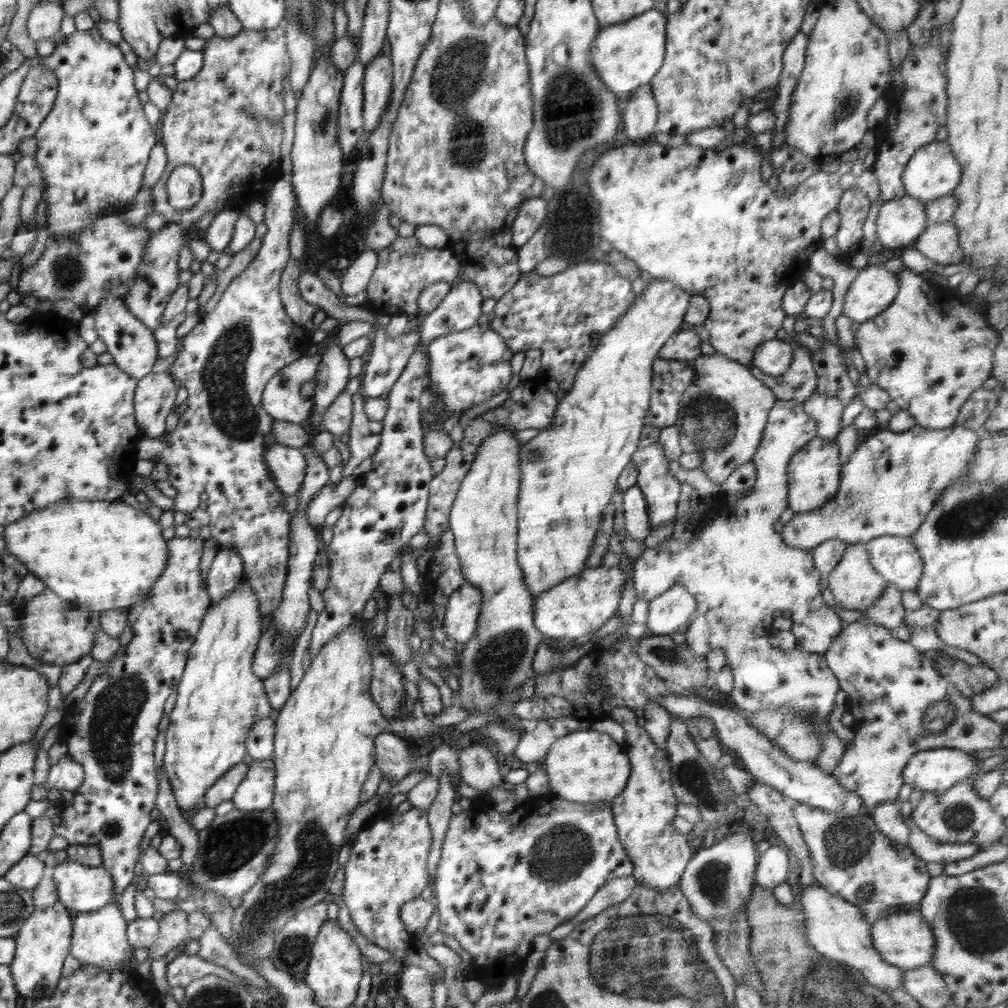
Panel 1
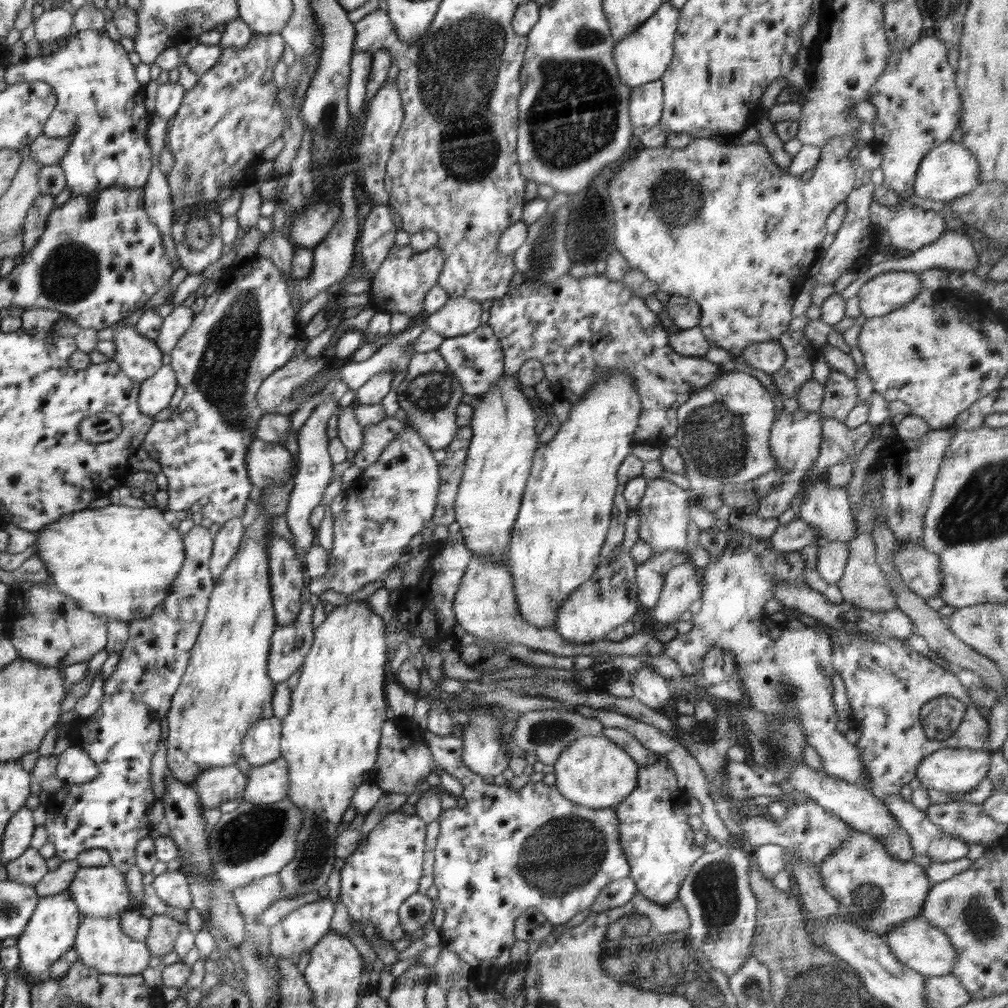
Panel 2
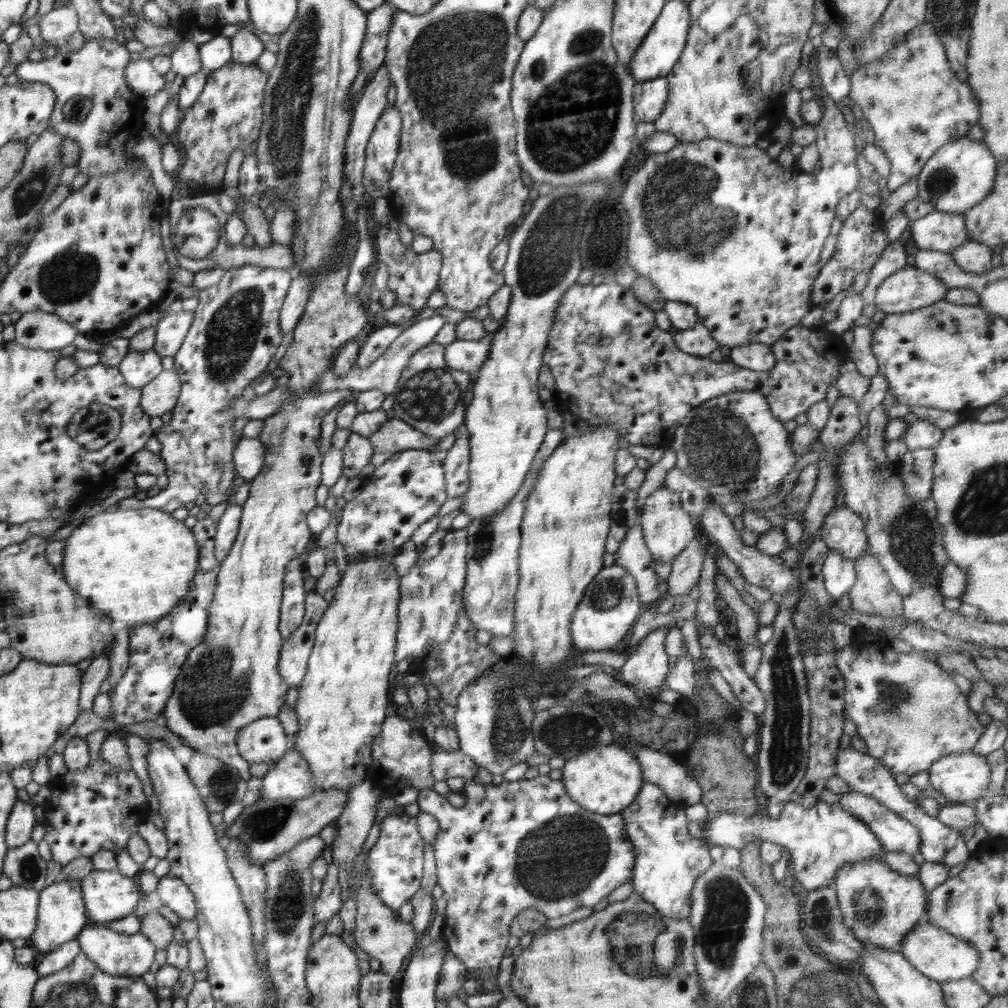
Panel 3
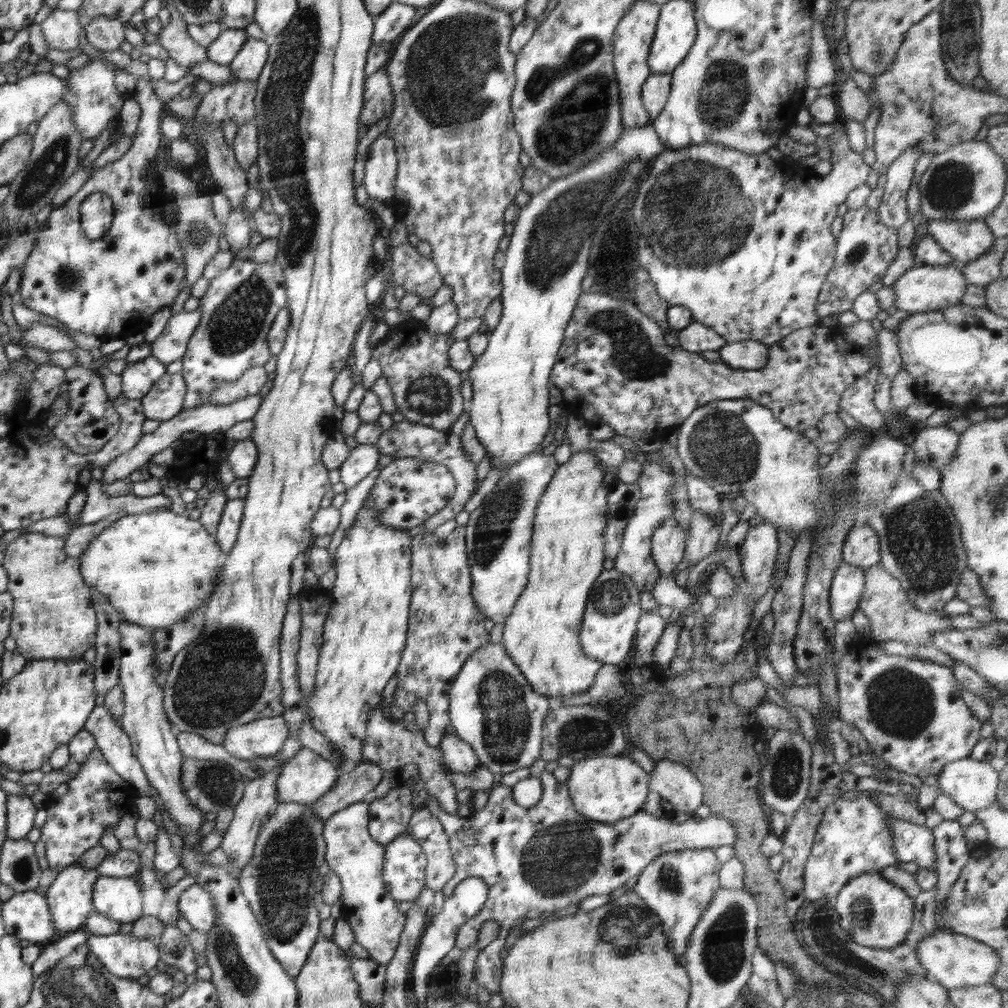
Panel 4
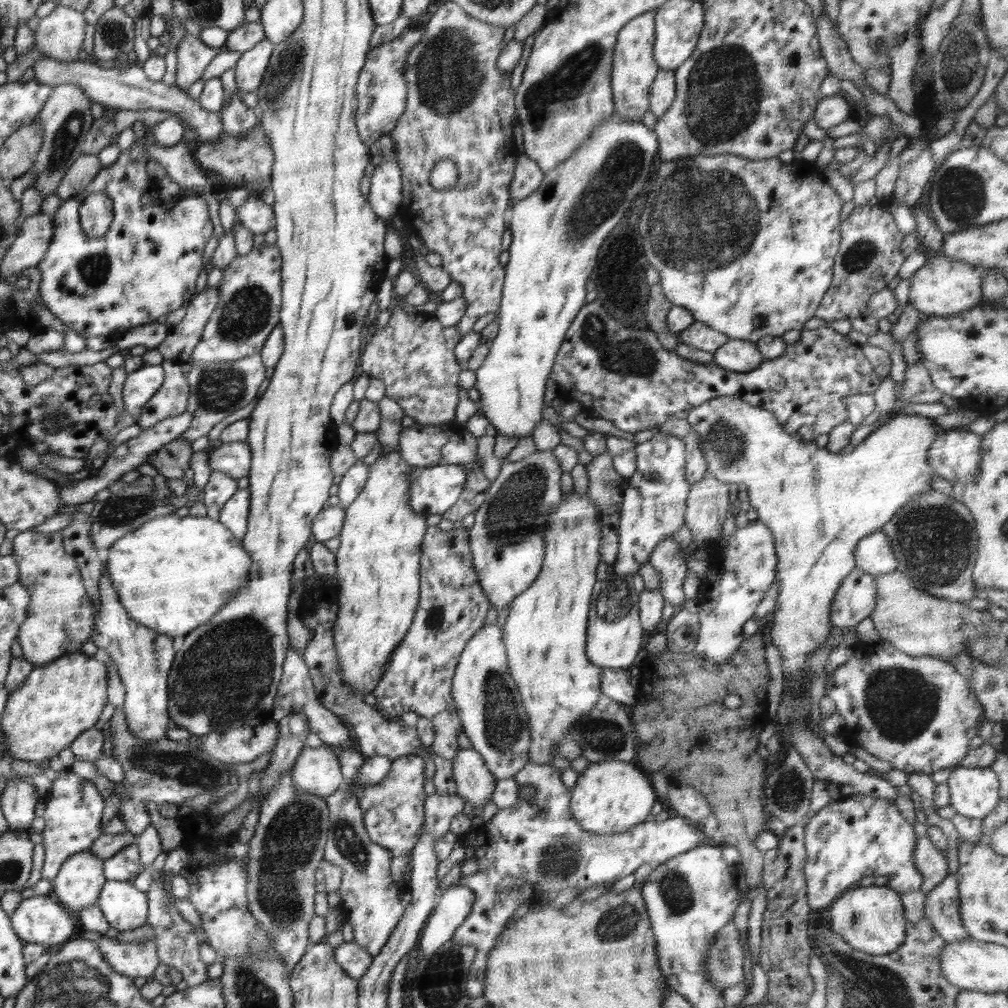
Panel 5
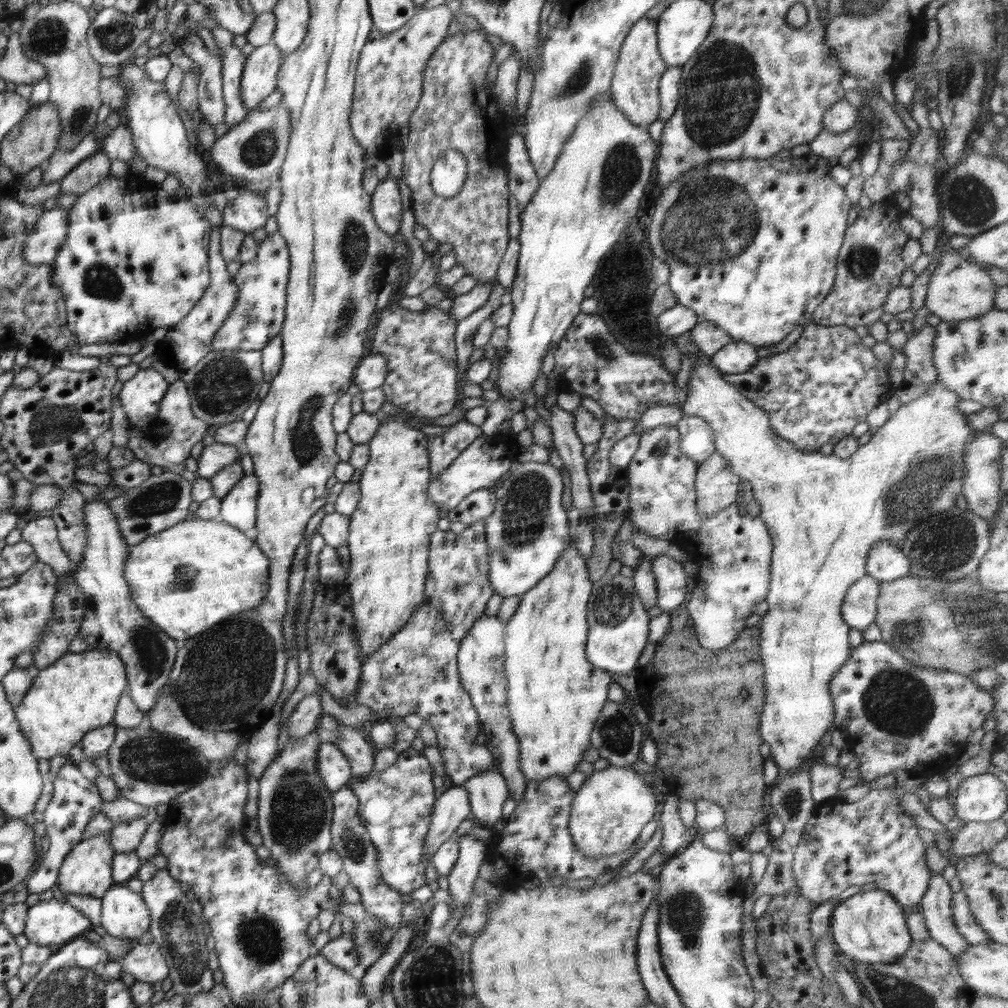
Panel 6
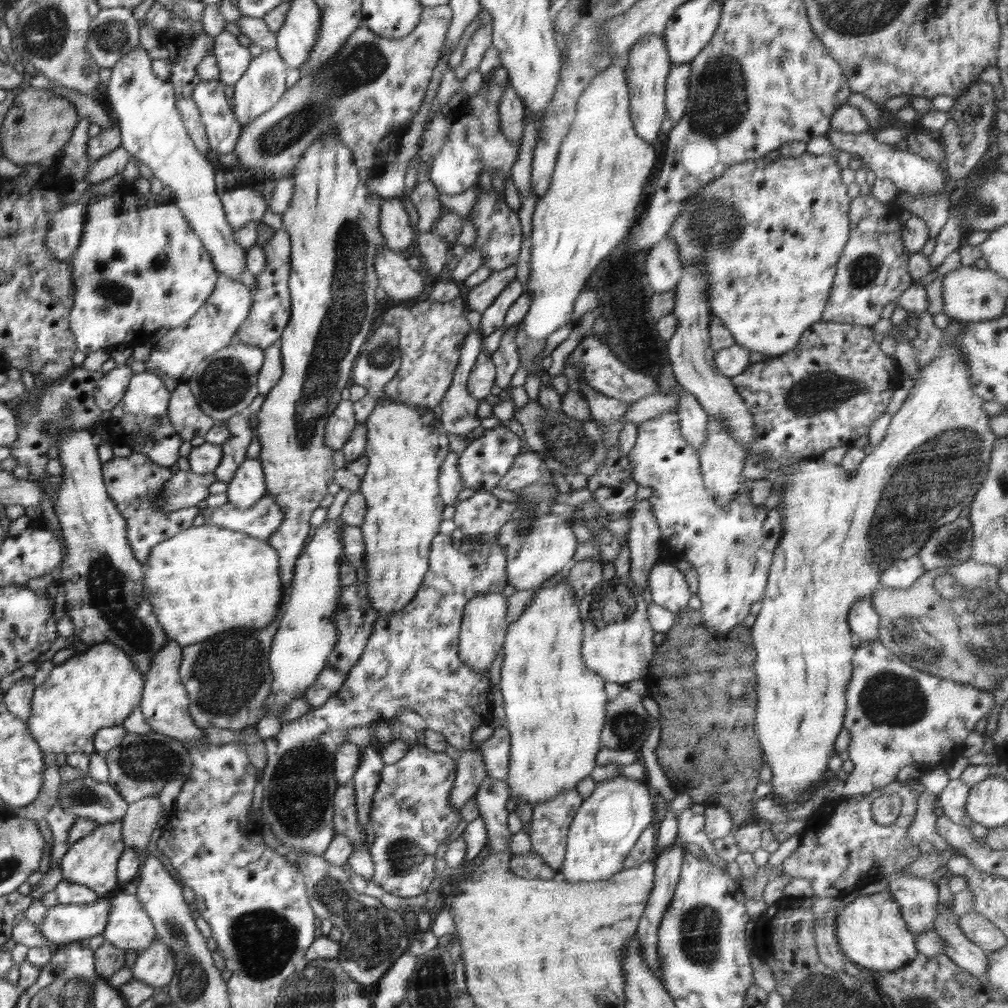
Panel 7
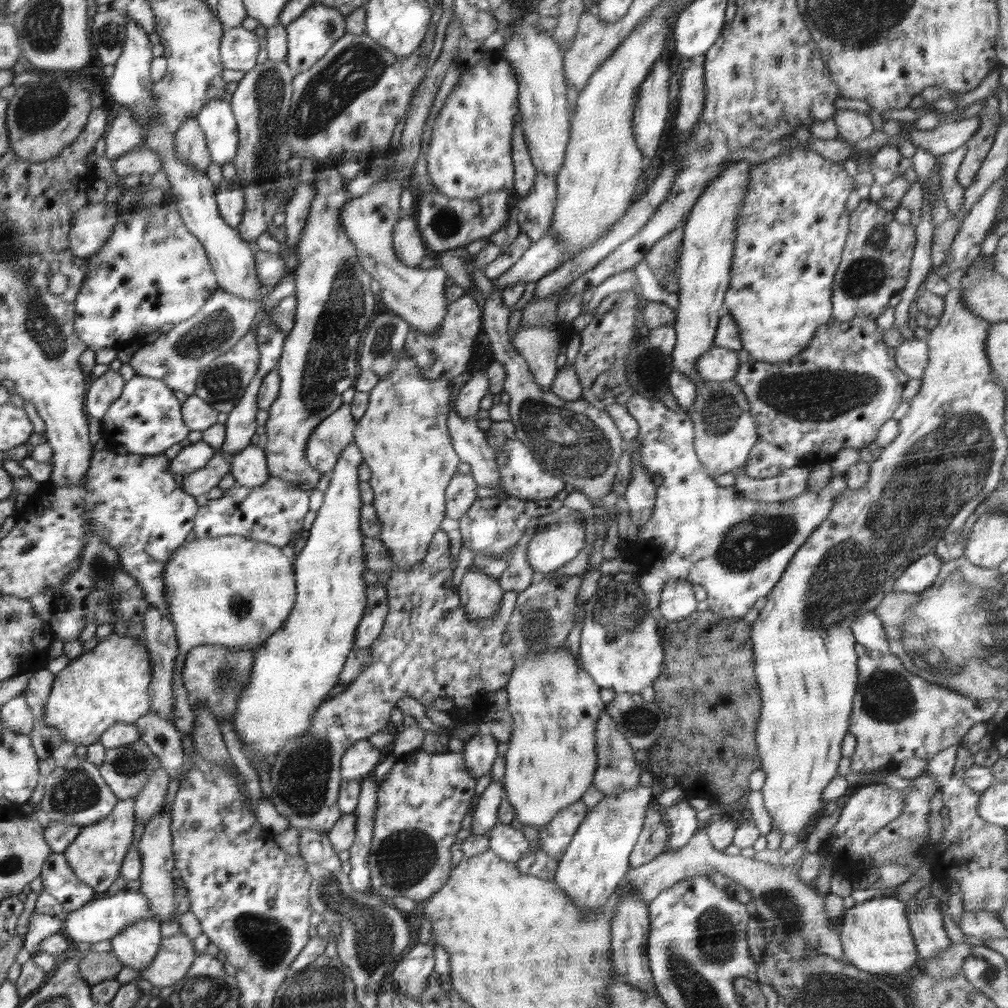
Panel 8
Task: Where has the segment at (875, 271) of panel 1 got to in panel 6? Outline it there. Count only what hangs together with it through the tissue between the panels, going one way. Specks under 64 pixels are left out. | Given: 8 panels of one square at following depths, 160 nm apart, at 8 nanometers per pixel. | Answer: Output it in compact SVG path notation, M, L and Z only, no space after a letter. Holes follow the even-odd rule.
M948 251L935 269L930 276L924 304L931 314L936 314L942 321L964 320L995 308L994 297L999 288L978 263L964 260L958 253Z

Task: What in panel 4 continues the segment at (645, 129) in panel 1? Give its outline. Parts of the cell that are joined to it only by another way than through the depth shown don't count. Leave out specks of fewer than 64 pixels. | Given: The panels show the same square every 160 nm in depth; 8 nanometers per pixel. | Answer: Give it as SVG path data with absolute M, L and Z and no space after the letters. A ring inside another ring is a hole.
M669 73L651 74L642 85L641 101L653 121L662 112L671 91Z

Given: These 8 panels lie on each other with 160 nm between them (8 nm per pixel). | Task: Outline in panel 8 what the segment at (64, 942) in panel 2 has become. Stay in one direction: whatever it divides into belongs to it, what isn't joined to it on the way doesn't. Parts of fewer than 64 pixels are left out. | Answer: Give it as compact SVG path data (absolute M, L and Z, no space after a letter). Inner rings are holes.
M134 798L119 800L106 818L99 820L94 825L82 827L78 837L63 852L74 874L81 881L89 884L97 896L101 892L106 892L110 888L110 884L118 878L122 860L125 860L132 836L135 836L134 824L136 824Z

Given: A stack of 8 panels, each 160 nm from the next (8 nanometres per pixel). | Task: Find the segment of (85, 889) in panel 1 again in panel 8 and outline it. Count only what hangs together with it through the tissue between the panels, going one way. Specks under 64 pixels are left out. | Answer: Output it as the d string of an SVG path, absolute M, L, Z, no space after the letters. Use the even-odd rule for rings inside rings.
M142 919L124 927L110 942L111 950L121 960L122 966L141 973L152 966L164 940L160 935L159 921Z

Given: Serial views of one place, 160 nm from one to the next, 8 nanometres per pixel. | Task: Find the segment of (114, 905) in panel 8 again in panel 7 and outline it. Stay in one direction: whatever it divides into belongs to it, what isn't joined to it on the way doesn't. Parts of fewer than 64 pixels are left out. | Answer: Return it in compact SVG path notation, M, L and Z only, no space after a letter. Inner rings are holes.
M99 897L96 902L85 905L58 903L46 909L45 917L42 919L43 923L39 924L38 929L44 938L52 942L54 948L60 947L60 942L62 946L65 946L66 942L76 942L78 938L92 938L104 932L112 906L111 897Z

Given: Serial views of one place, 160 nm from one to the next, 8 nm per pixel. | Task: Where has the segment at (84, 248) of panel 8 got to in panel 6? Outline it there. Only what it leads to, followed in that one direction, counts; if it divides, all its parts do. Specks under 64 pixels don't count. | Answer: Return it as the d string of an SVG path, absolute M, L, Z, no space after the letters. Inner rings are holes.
M57 207L56 210L42 213L36 220L34 231L28 236L25 244L25 262L28 265L56 260L68 236L68 212L69 210Z

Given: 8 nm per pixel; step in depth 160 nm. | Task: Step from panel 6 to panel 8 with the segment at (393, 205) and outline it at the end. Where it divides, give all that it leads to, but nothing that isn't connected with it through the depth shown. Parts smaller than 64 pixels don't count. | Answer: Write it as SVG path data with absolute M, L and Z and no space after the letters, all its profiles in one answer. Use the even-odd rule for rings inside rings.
M408 213L403 214L402 218L398 218L398 222L394 226L392 241L395 256L400 262L414 268L423 262L426 248L416 222Z

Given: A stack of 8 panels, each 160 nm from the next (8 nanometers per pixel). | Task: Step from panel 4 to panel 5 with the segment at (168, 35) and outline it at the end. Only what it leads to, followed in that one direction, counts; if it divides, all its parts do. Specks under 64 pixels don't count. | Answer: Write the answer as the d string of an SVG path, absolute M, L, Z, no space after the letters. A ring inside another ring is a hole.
M186 33L180 40L177 56L176 85L183 91L200 80L210 61L220 52L220 47L204 44L199 38Z

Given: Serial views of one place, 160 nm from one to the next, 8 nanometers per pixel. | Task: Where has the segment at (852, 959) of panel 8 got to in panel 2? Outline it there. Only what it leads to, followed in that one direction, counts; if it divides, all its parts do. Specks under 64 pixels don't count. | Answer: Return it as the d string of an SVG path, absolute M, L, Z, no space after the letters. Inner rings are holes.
M852 832L819 866L826 892L849 912L849 919L867 931L884 936L891 928L921 914L931 884L916 862L894 858L876 836Z

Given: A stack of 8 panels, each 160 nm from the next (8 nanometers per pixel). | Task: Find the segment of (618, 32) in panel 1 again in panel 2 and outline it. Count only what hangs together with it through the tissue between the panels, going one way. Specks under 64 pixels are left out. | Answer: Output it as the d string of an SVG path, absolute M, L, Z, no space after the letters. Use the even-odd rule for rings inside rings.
M669 2L662 3L658 12L650 16L628 36L613 44L613 61L621 82L631 88L658 80L671 63L674 56L674 37L677 35L680 9Z

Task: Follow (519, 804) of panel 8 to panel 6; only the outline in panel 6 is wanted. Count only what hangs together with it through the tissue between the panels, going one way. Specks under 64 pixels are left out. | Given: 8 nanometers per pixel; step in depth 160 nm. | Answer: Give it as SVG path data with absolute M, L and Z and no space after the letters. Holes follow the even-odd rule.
M570 543L565 551L558 557L554 568L542 579L538 584L534 585L528 592L521 595L521 601L512 615L512 618L505 622L505 637L503 640L505 646L505 671L507 674L506 696L508 696L508 710L510 710L510 720L512 720L512 732L518 738L518 762L520 762L520 769L524 778L528 781L541 781L547 779L549 776L563 776L568 777L574 774L577 770L577 765L583 760L583 754L590 747L590 734L594 730L594 726L600 716L600 711L608 702L608 688L612 682L613 675L609 672L600 670L592 666L586 658L585 648L587 641L587 634L589 631L589 624L587 623L587 604L591 595L591 588L593 582L590 580L587 564L582 555L578 553L578 548L574 543Z

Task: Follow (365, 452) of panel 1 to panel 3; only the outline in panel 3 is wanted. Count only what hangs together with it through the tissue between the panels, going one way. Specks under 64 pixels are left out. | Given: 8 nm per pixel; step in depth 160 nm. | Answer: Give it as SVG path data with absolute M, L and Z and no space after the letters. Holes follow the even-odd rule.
M392 417L382 424L372 436L369 436L369 441L374 449L370 464L375 467L386 462L394 453L406 449L426 449L443 459L442 453L436 451L440 439L432 438L416 430L413 426L396 417Z

